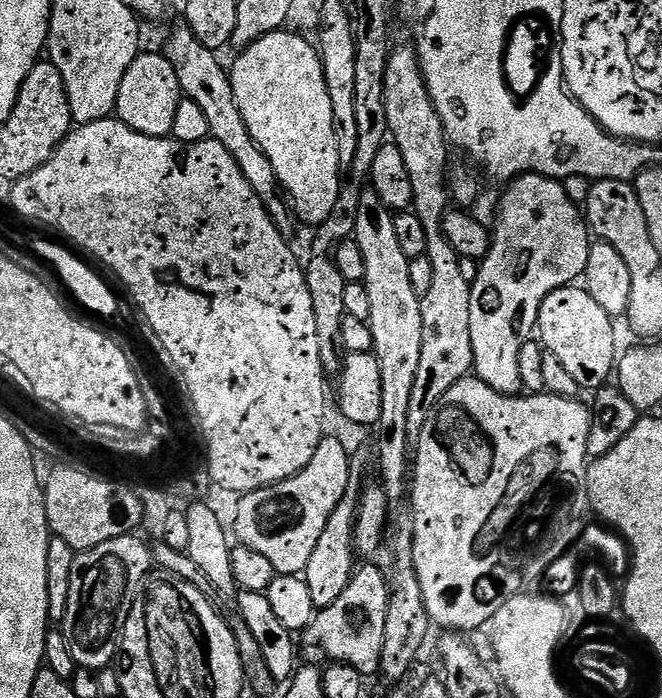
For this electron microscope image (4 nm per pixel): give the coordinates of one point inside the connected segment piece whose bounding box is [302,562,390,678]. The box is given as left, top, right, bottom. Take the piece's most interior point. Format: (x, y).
(352, 631)

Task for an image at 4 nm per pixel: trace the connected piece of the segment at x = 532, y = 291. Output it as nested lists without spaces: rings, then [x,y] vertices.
[[[524,173],[511,181],[511,184],[507,188],[509,189],[498,206],[496,222],[494,226],[492,225],[488,253],[479,263],[478,268],[480,268],[480,270],[477,276],[473,277],[471,283],[470,334],[471,342],[474,347],[473,371],[475,377],[486,382],[491,389],[497,390],[497,392],[502,393],[504,396],[512,396],[517,395],[523,389],[518,367],[518,355],[521,353],[522,346],[531,341],[539,325],[542,302],[544,302],[554,290],[569,287],[583,277],[586,263],[589,262],[589,250],[592,245],[592,236],[579,207],[570,202],[569,196],[564,190],[563,183],[556,180],[555,177],[542,176],[536,173]]]

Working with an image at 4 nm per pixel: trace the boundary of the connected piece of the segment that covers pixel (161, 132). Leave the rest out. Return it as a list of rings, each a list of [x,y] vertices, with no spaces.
[[[141,54],[130,66],[130,70],[126,70],[126,78],[122,78],[115,115],[138,134],[168,138],[171,137],[174,113],[177,112],[181,99],[180,76],[167,55]]]

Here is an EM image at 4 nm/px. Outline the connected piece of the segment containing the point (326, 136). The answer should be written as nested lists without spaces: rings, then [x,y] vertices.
[[[281,30],[271,32],[258,42],[239,53],[240,56],[230,64],[234,102],[238,102],[238,110],[242,110],[242,118],[246,122],[246,130],[254,138],[254,142],[270,160],[274,174],[280,179],[281,189],[286,193],[295,215],[311,226],[319,226],[330,218],[334,206],[340,197],[342,179],[340,167],[342,161],[338,154],[338,142],[334,130],[334,110],[330,106],[330,94],[326,90],[324,63],[315,43],[303,40],[296,32]]]

